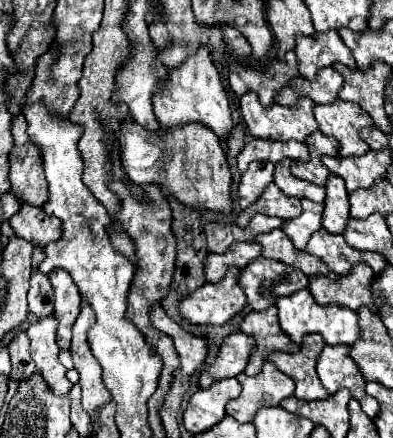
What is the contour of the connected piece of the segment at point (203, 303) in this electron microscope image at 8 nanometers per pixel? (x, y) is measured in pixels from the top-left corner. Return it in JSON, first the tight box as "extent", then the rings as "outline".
{"extent":[179,268,247,324],"outline":[[[229,268],[229,272],[223,276],[223,280],[211,284],[211,282],[205,282],[201,288],[197,288],[195,292],[191,292],[189,296],[185,296],[181,302],[179,302],[179,314],[191,322],[191,324],[225,324],[227,320],[231,320],[237,312],[243,310],[243,306],[247,304],[245,300],[245,294],[243,290],[239,288],[237,284],[237,274],[239,274],[239,268]]]}

